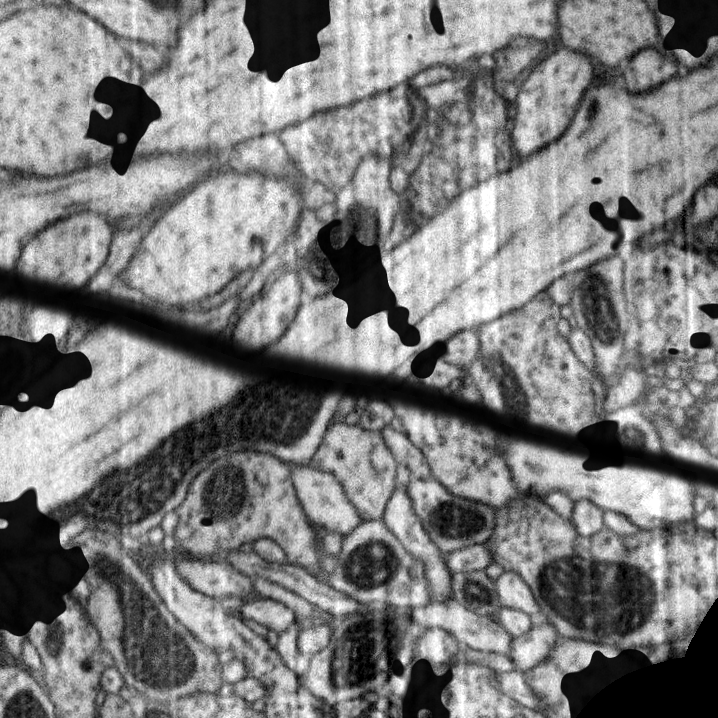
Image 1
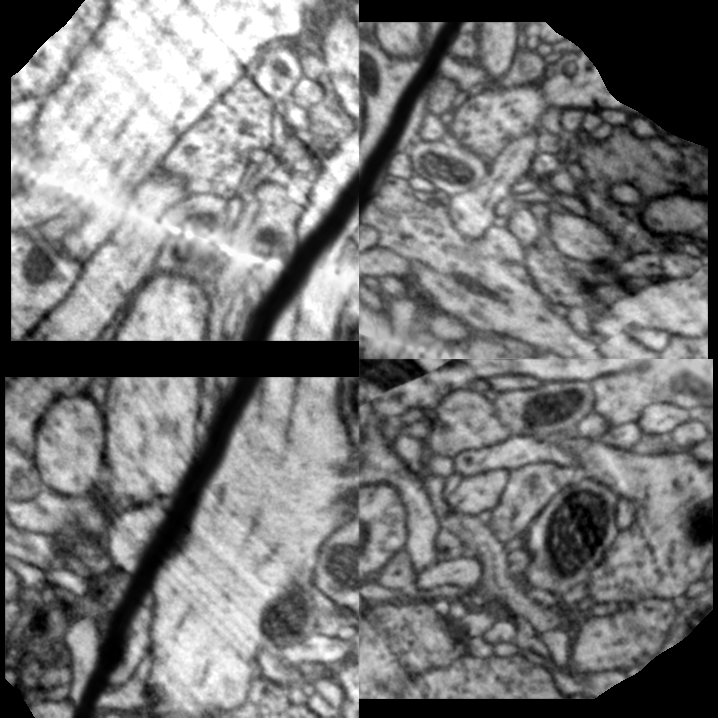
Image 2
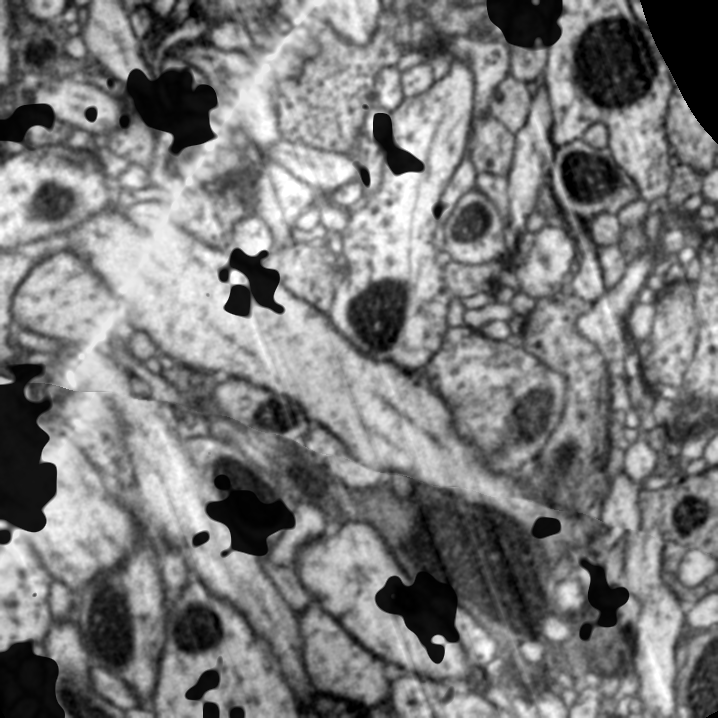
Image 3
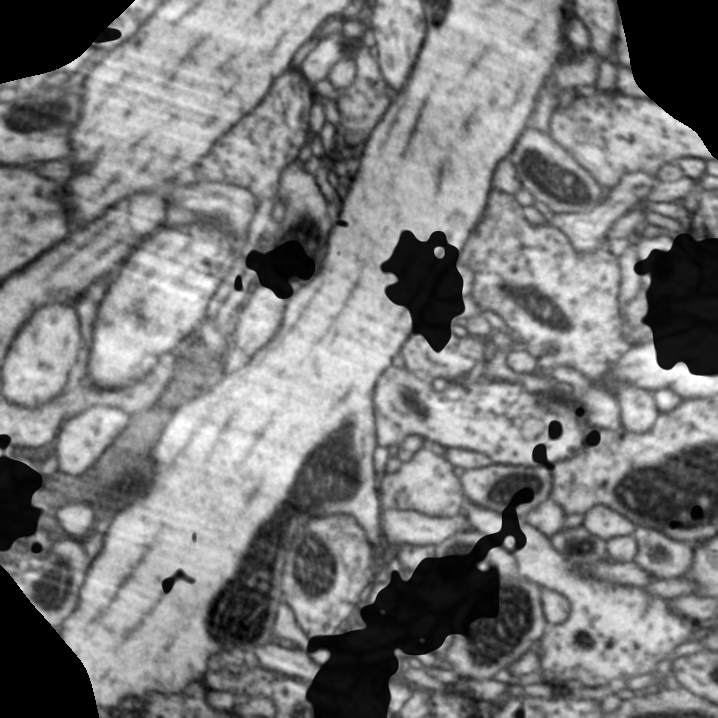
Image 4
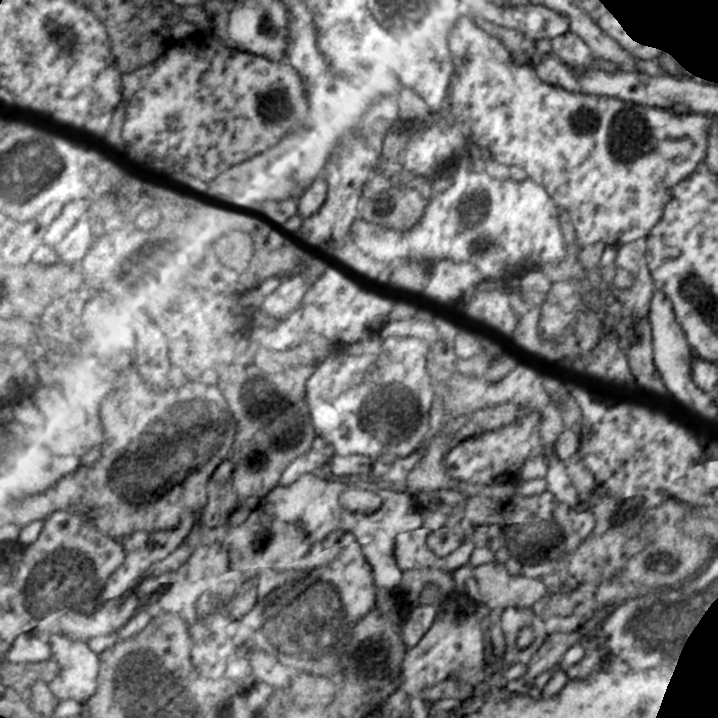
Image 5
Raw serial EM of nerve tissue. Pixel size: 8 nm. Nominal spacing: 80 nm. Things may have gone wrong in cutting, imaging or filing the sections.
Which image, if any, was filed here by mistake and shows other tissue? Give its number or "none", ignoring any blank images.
5

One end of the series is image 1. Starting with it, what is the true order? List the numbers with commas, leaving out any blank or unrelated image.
1, 4, 2, 3

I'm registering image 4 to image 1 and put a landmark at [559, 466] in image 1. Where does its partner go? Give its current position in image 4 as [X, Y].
[604, 385]

